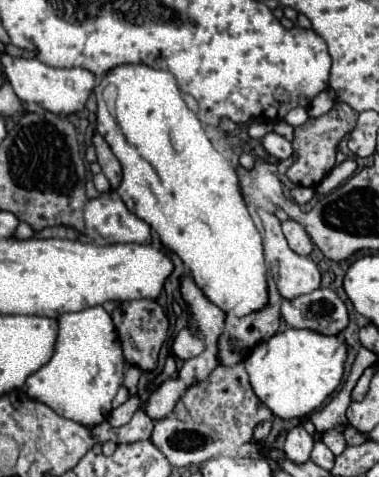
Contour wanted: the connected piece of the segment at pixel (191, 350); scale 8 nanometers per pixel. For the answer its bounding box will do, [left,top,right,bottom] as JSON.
[171,327,205,361]

